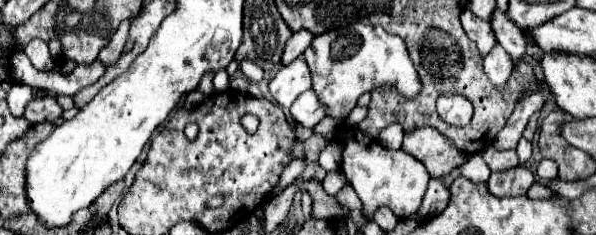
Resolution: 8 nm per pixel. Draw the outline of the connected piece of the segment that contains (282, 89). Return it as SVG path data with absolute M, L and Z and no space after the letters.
M302 55L290 65L278 67L276 75L270 81L270 91L282 109L288 109L294 99L298 99L298 95L302 95L310 87L310 67L306 67L306 59L302 59Z

